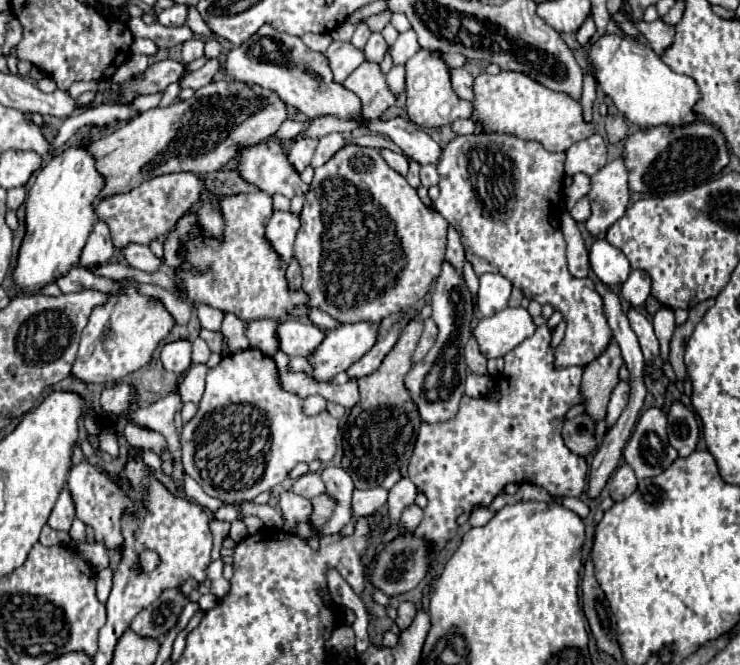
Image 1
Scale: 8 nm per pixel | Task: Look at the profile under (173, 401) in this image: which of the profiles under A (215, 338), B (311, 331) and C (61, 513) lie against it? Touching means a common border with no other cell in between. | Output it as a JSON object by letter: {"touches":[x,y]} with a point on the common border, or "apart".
{"A":"apart","B":"apart","C":"apart"}

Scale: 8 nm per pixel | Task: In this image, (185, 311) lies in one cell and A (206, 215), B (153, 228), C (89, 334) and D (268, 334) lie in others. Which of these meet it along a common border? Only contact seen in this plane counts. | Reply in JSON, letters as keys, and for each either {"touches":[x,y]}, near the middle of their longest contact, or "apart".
{"A":"apart","B":"apart","C":{"touches":[160,300]},"D":"apart"}

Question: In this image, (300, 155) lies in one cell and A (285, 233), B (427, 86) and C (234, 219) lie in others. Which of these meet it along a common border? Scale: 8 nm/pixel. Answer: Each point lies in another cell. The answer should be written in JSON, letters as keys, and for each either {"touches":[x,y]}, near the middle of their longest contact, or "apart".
{"A":"apart","B":"apart","C":"apart"}

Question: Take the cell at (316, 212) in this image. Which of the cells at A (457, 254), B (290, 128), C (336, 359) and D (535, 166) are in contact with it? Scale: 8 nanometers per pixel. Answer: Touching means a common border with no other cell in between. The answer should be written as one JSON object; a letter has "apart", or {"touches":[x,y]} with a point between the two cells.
{"A":{"touches":[445,240]},"B":"apart","C":{"touches":[358,321]},"D":{"touches":[441,215]}}

